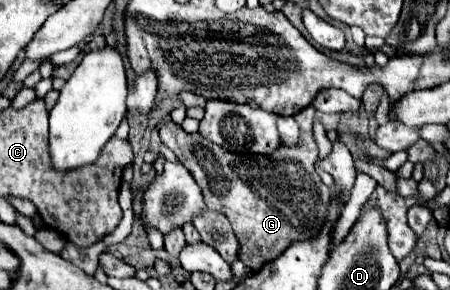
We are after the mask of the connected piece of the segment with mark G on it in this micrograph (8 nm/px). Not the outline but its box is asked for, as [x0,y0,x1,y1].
[160,105,332,269]

